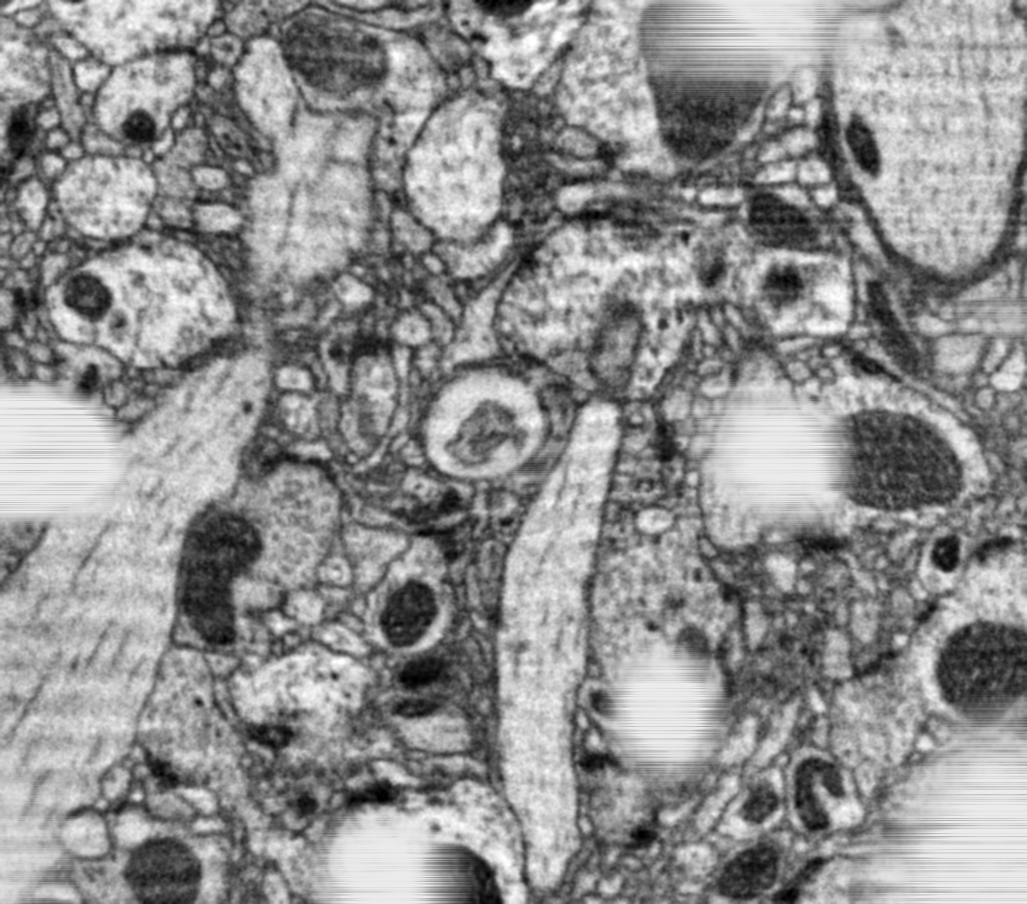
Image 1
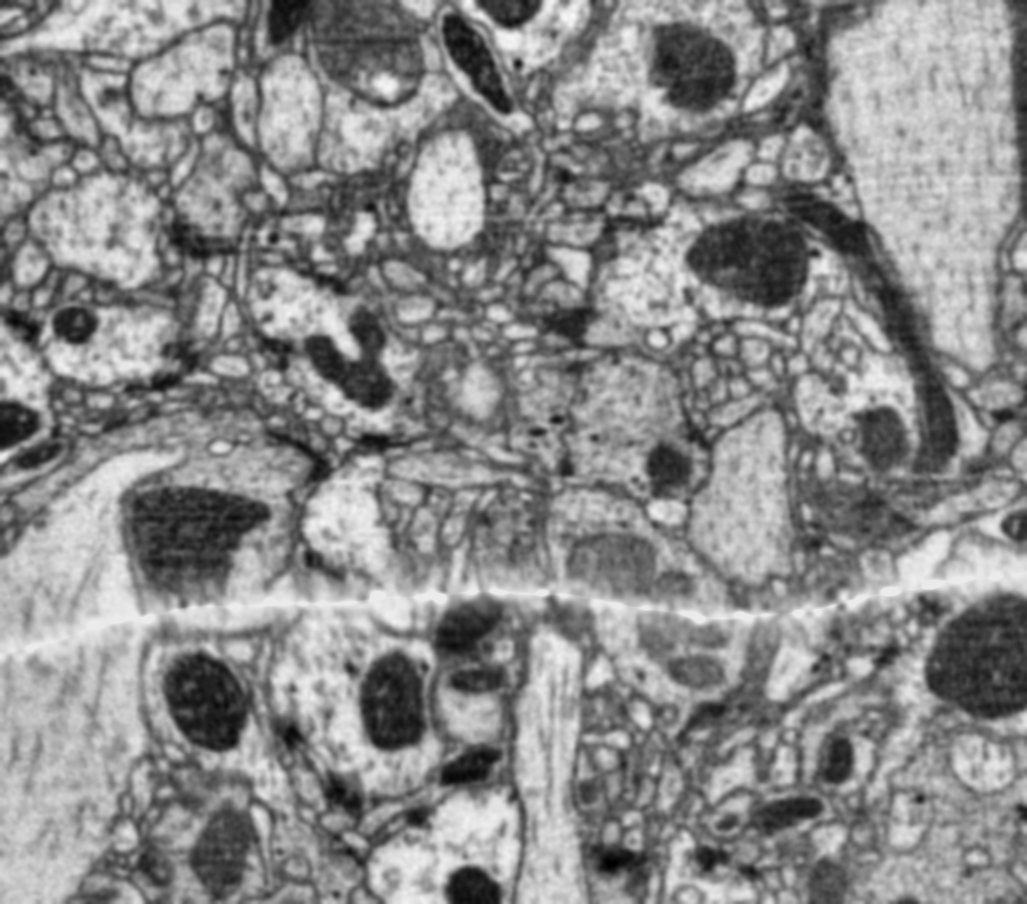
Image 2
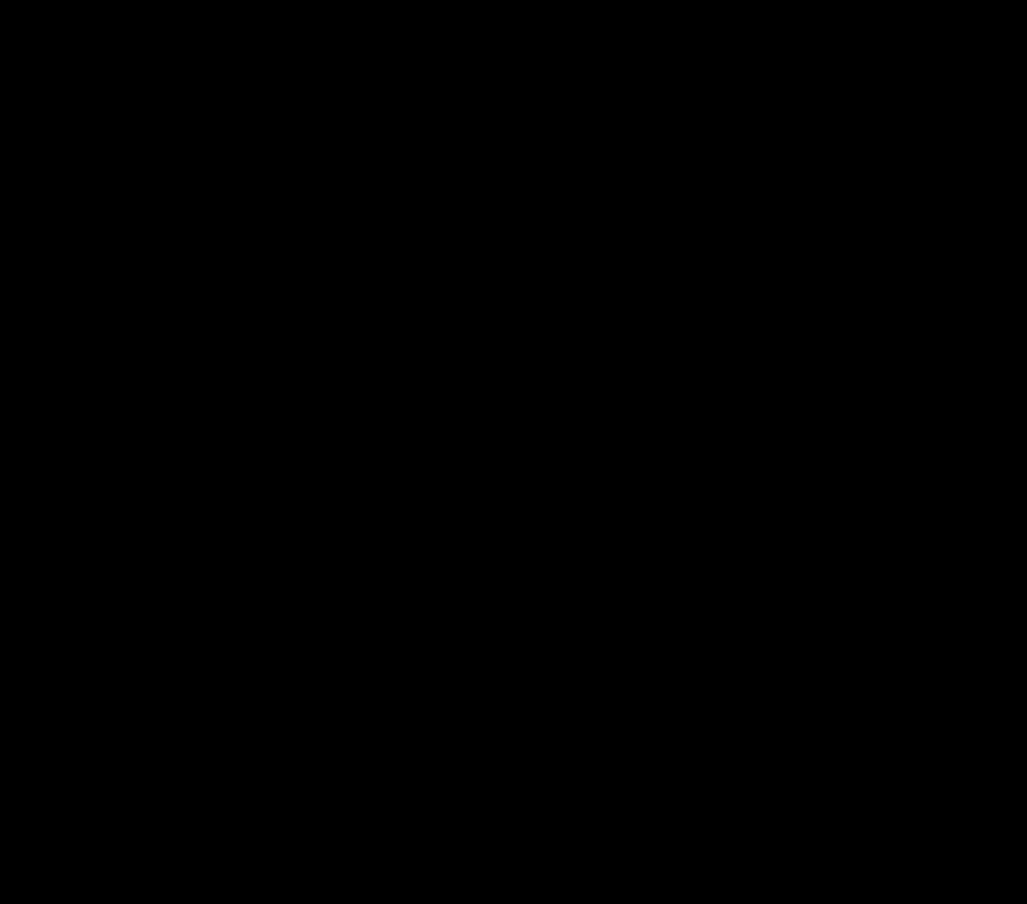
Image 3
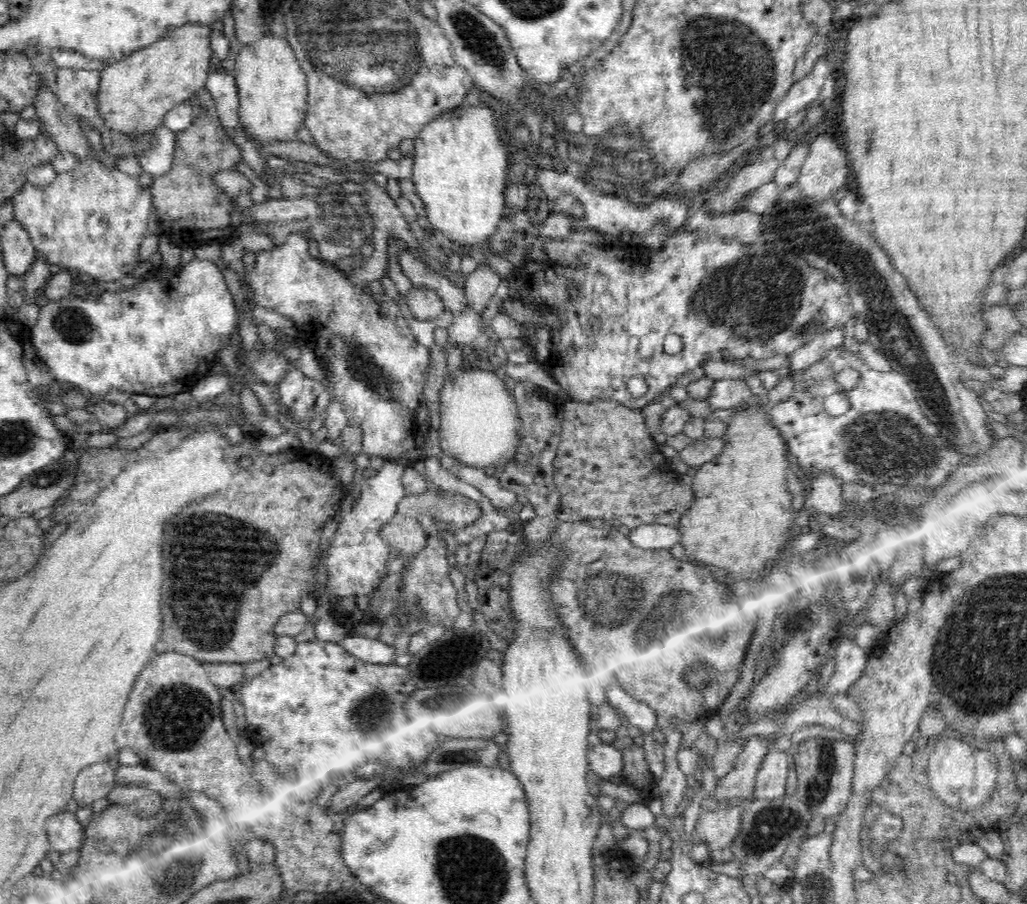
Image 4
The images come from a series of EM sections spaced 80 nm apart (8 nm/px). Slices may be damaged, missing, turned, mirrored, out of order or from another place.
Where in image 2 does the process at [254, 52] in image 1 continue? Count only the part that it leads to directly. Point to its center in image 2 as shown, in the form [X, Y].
[292, 113]

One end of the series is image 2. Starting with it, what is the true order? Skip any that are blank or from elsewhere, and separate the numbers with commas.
2, 4, 1

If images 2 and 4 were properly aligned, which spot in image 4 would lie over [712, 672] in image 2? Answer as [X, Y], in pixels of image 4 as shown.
[715, 675]

